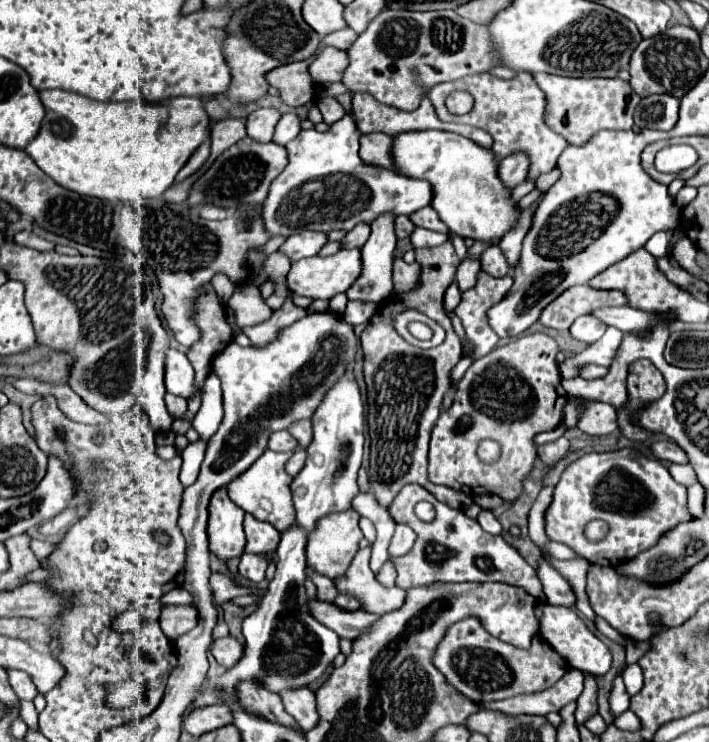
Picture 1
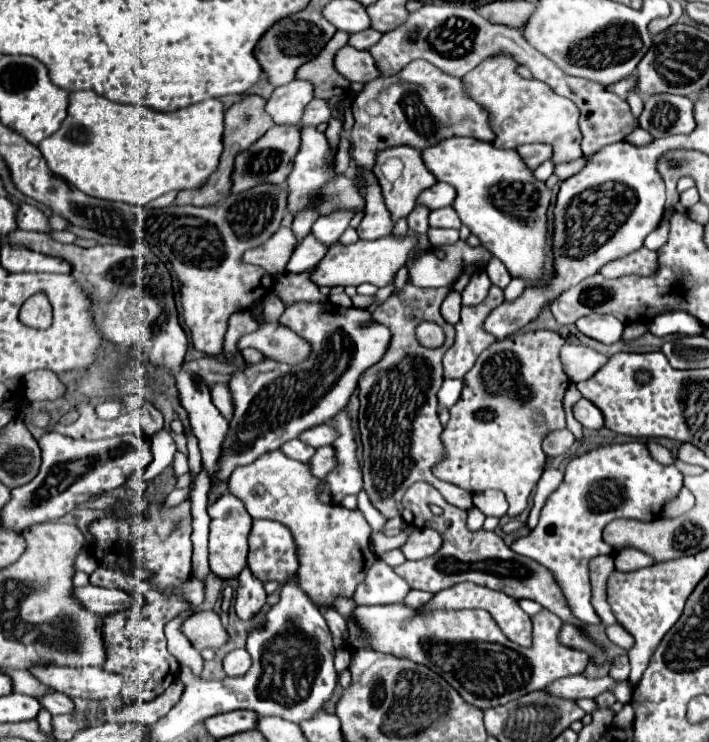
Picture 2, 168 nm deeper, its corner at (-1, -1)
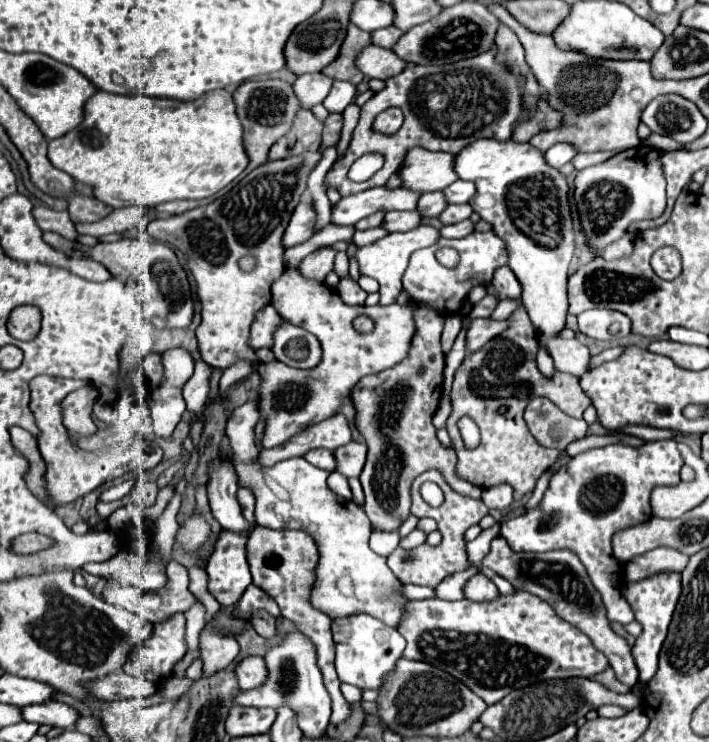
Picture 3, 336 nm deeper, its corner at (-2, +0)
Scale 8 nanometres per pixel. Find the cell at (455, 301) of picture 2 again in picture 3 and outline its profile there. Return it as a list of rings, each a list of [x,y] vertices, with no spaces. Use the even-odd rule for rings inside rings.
[[[449,315],[445,319],[445,329],[443,329],[443,335],[441,335],[441,349],[443,349],[445,355],[451,351],[453,341],[459,335],[459,331],[461,331],[461,317],[459,315]]]

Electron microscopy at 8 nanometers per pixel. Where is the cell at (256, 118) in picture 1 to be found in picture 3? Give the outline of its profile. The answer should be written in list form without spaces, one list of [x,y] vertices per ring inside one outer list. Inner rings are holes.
[[[307,73],[299,75],[299,79],[293,83],[295,95],[299,95],[299,101],[303,103],[303,109],[311,109],[313,105],[321,103],[333,85],[333,77],[327,77],[325,73]]]

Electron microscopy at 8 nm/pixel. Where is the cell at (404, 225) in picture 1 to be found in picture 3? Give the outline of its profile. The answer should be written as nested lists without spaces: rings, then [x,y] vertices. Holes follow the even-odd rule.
[[[431,191],[431,193],[423,193],[421,195],[417,209],[423,211],[425,219],[429,219],[429,217],[439,217],[445,211],[447,205],[449,203],[447,203],[443,191]]]

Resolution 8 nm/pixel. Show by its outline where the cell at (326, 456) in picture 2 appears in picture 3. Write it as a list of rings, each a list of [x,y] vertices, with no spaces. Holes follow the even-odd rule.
[[[351,441],[335,451],[337,471],[343,473],[345,477],[359,477],[365,465],[365,457],[367,457],[367,445]]]

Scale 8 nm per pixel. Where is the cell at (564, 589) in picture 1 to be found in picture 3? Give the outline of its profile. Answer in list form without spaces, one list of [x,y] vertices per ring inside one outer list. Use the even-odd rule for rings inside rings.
[[[649,441],[641,447],[623,443],[589,449],[575,455],[567,465],[557,469],[537,507],[527,509],[521,517],[503,521],[499,535],[507,539],[513,551],[551,551],[571,549],[585,565],[595,589],[603,597],[607,619],[631,623],[633,611],[623,599],[623,563],[613,555],[611,539],[617,531],[651,519],[649,495],[657,485],[679,483],[683,459],[675,441]]]

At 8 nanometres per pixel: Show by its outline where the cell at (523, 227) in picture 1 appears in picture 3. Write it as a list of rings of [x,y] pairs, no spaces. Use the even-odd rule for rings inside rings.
[[[499,301],[499,305],[497,305],[497,309],[493,311],[491,319],[495,319],[495,321],[505,321],[517,307],[519,307],[519,303],[515,303],[515,301]]]

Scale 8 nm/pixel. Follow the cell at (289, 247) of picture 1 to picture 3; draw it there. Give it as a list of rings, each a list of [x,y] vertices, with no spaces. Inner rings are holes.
[[[373,187],[351,197],[343,197],[331,213],[331,223],[355,225],[359,219],[373,215],[375,211],[411,211],[417,207],[421,193],[407,187]]]

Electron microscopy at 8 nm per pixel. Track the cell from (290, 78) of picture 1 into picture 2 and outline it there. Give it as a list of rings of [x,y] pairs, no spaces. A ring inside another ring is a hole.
[[[336,32],[316,58],[312,58],[310,62],[302,64],[296,70],[298,80],[308,80],[314,86],[314,98],[334,100],[348,90],[350,82],[346,78],[342,78],[332,66],[332,58],[334,58],[336,50],[346,46],[346,40],[348,40],[346,32]]]

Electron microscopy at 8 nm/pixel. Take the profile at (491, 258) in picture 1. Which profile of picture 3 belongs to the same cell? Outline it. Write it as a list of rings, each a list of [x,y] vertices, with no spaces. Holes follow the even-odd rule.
[[[507,265],[501,267],[499,271],[495,271],[491,287],[499,295],[499,299],[519,299],[521,297],[521,285],[519,285],[515,273]]]

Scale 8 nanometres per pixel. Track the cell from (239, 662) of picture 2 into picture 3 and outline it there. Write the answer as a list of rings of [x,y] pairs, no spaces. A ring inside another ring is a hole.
[[[247,657],[237,665],[237,679],[241,691],[257,689],[267,681],[267,665],[261,657]]]

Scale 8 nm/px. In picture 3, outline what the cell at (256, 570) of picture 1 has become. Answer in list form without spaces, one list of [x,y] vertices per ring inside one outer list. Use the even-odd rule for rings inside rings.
[[[263,611],[251,615],[251,625],[265,639],[273,639],[277,635],[277,631],[275,631],[275,617],[271,617],[271,615],[263,613]]]

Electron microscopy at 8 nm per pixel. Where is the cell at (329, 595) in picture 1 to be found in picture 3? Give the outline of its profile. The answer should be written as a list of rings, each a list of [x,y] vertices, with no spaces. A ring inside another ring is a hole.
[[[351,615],[341,617],[331,623],[333,641],[335,641],[335,669],[341,683],[351,683],[361,689],[379,689],[385,683],[385,675],[395,669],[395,663],[401,659],[407,641],[399,635],[397,629],[387,627],[371,615]]]

